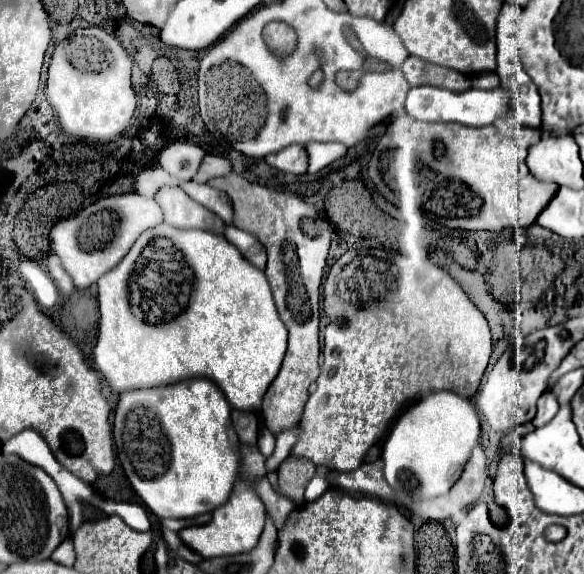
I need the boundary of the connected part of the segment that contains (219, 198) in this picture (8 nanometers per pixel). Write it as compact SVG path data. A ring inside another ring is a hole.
M195 181L183 183L183 191L191 199L195 199L197 203L201 203L203 207L207 207L209 211L213 211L215 215L219 215L225 225L233 223L233 203L231 203L231 199L223 191L213 189L209 185L195 183Z

